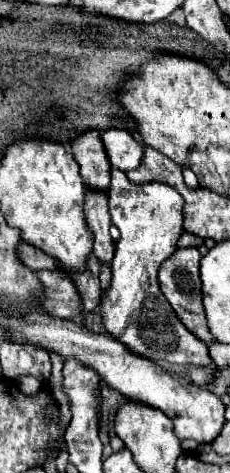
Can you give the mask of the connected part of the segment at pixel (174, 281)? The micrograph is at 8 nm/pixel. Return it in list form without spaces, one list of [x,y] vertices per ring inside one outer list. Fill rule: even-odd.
[[[190,246],[190,248],[178,248],[168,260],[166,264],[160,266],[160,290],[166,296],[166,300],[170,302],[170,306],[174,308],[176,316],[182,320],[182,324],[196,334],[200,340],[204,340],[206,344],[212,342],[214,338],[208,332],[206,320],[204,320],[204,308],[202,308],[202,292],[200,292],[200,276],[198,276],[198,266],[200,266],[200,252],[198,248]]]

